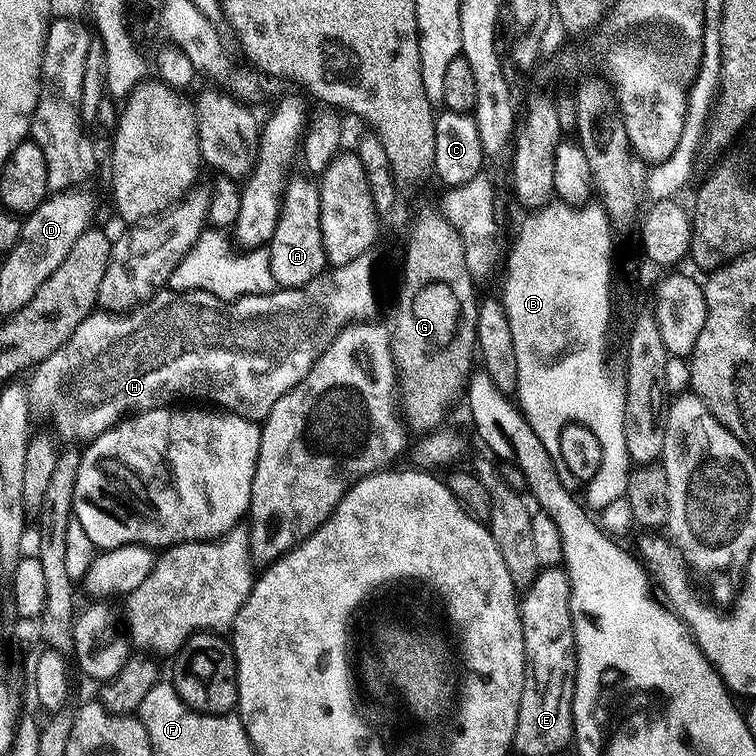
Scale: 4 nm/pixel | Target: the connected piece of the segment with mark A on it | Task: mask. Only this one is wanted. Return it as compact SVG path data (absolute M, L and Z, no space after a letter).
M296 176L293 180L291 177L285 183L280 197L280 217L267 245L270 274L274 274L274 282L281 288L300 288L318 278L326 268L320 221L320 190L315 179L304 176Z

